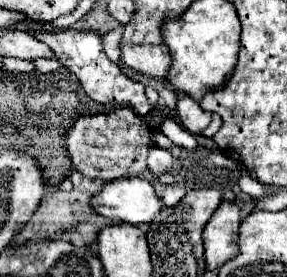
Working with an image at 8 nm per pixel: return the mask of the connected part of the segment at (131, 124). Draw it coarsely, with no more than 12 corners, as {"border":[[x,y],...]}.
{"border":[[83,115],[65,135],[83,177],[141,175],[141,117]]}

